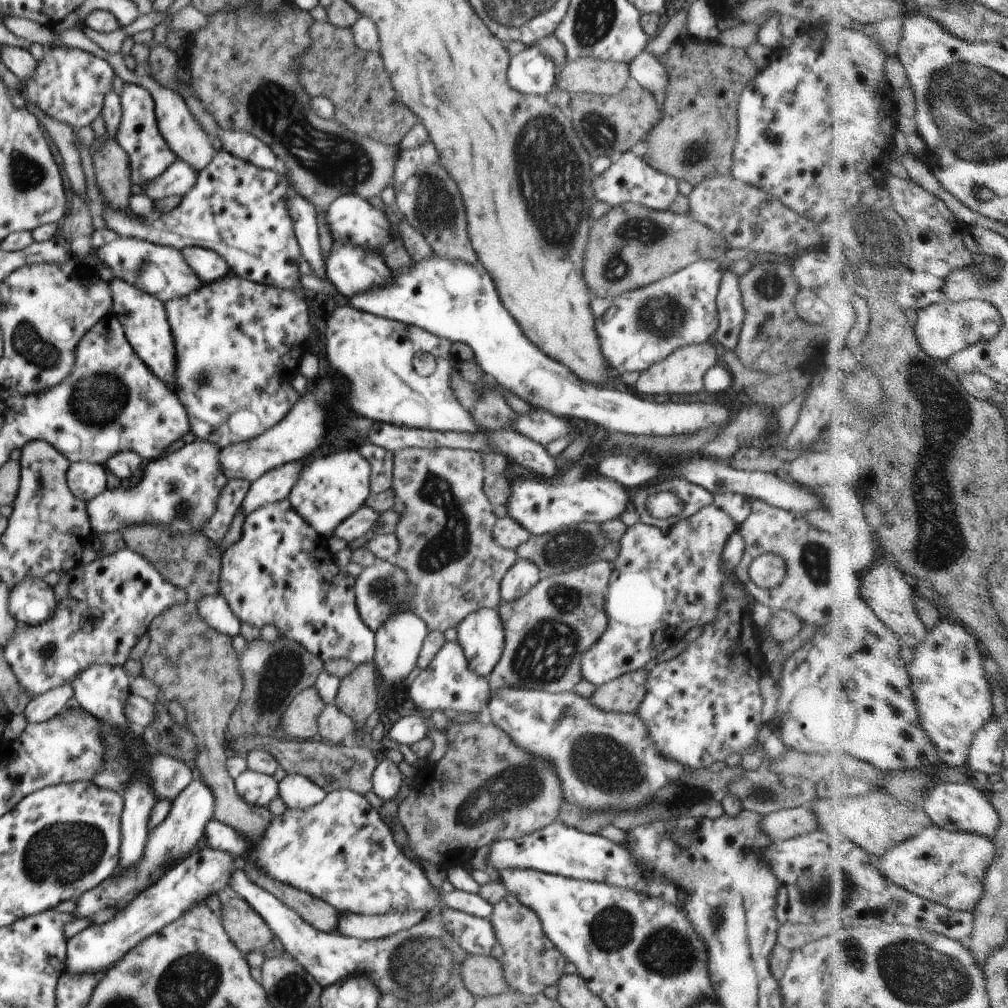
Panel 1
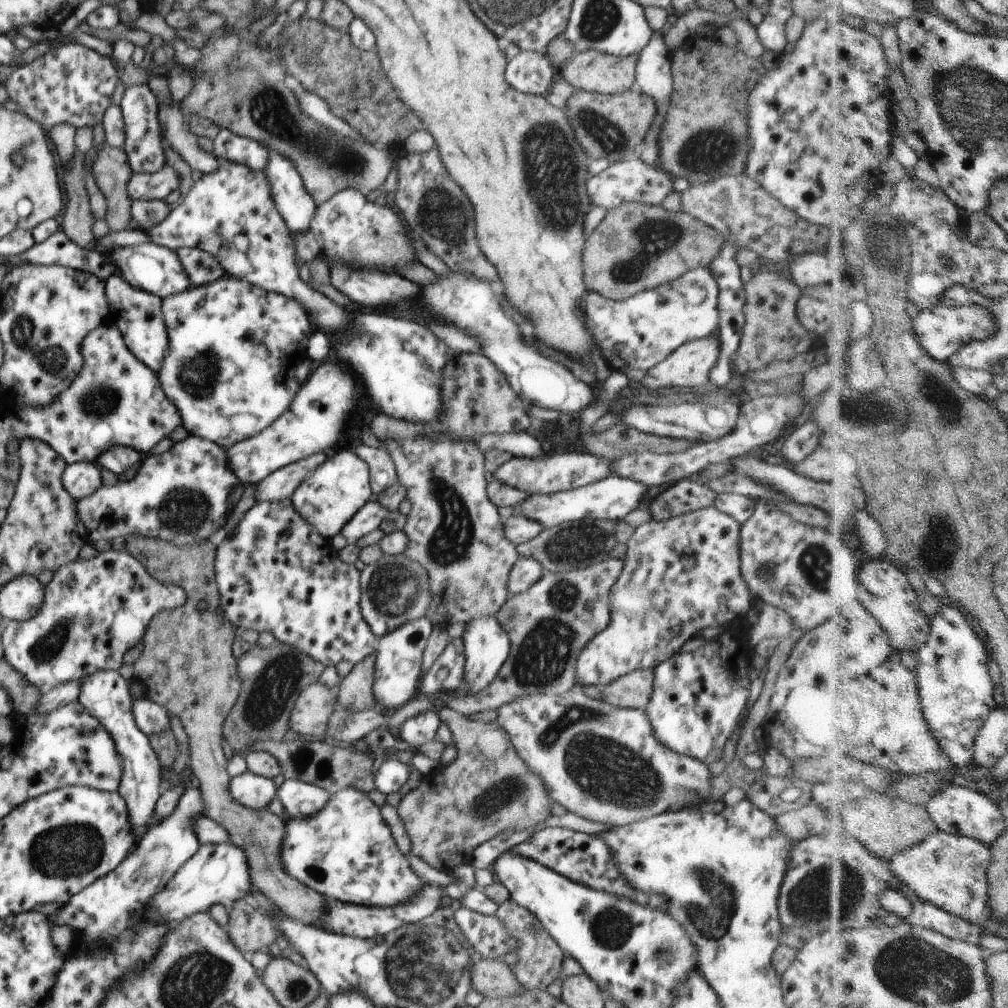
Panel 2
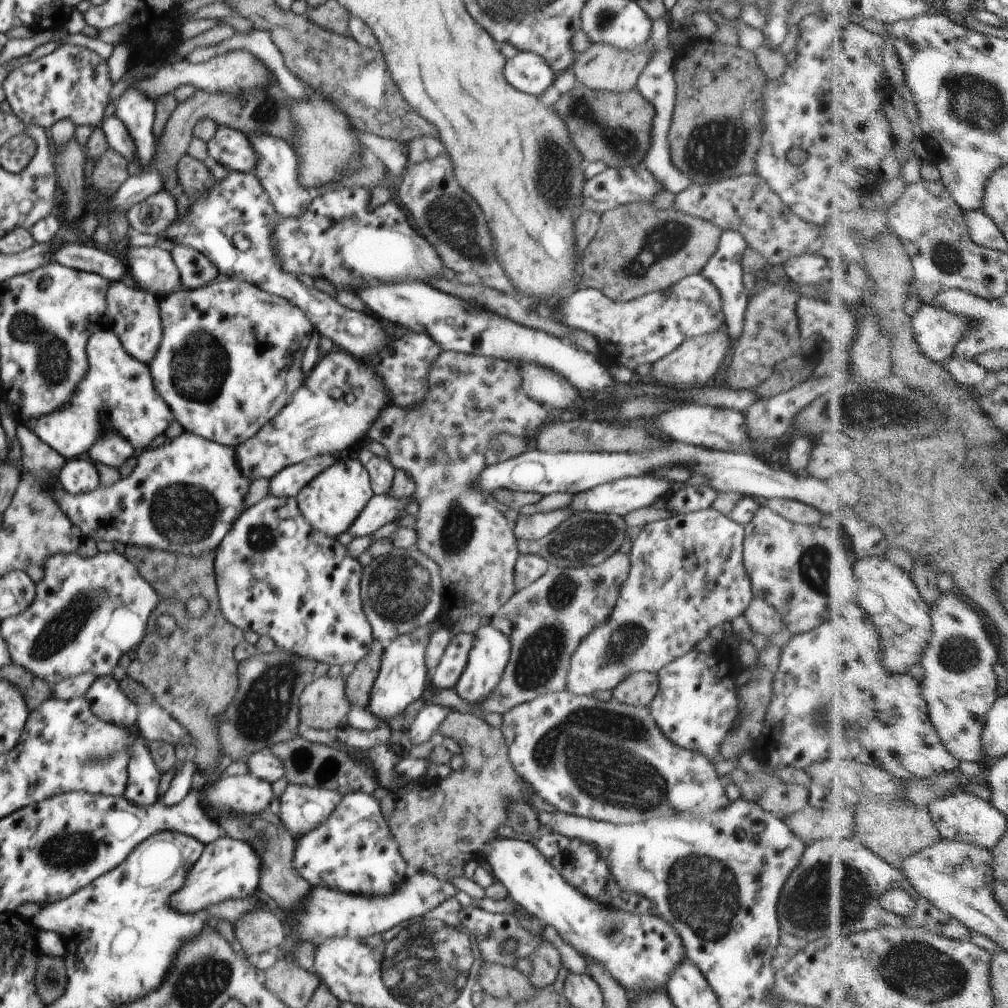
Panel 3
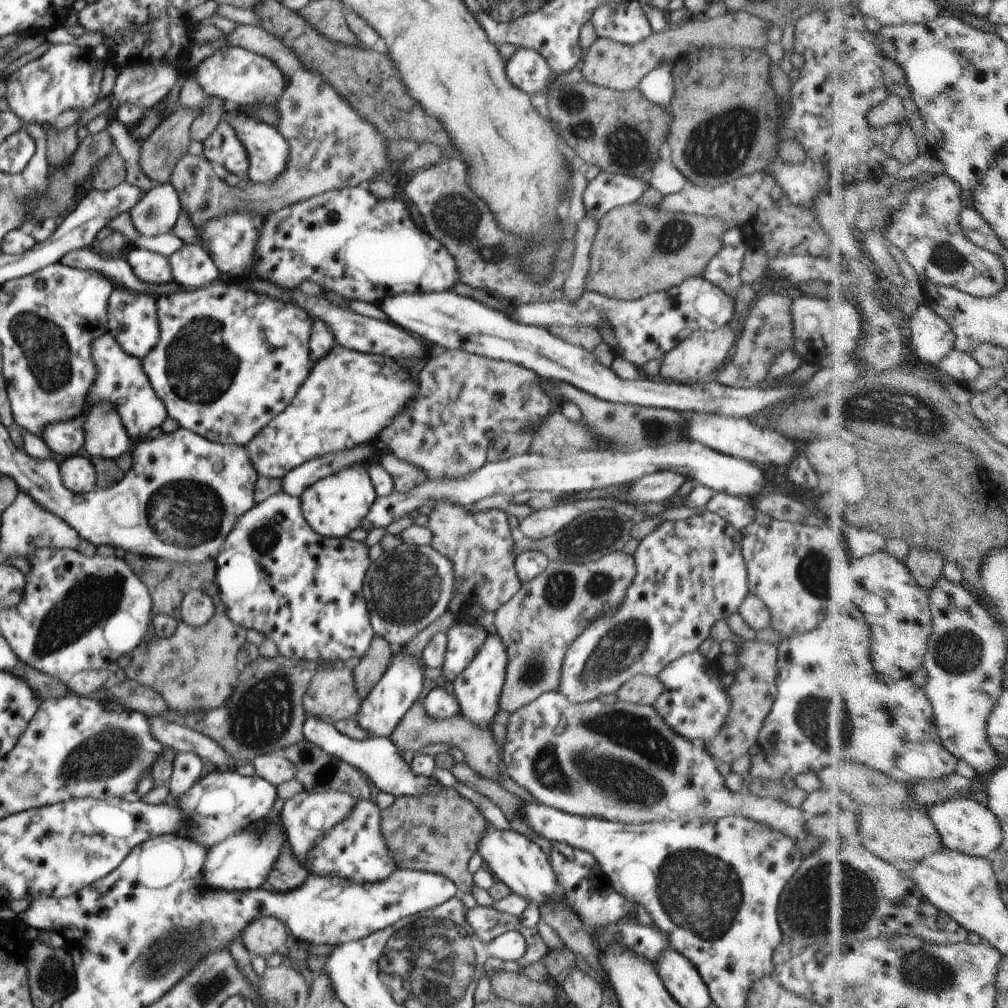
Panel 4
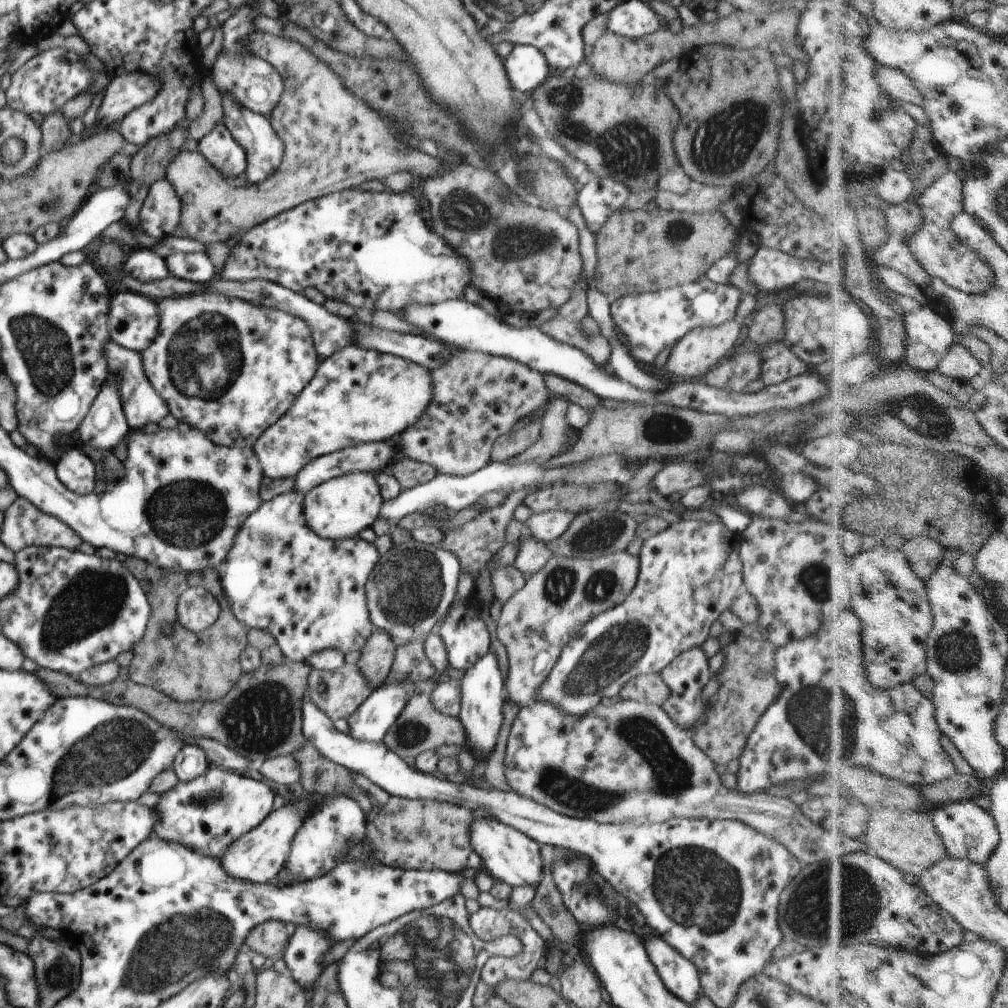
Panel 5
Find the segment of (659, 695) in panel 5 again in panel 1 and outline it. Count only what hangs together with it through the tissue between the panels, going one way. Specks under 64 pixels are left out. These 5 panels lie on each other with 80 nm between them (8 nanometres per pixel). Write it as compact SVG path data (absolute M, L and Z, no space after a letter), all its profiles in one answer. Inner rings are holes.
M639 669L614 678L607 684L596 686L595 692L588 698L594 708L602 712L635 713L638 704L642 704L646 694L647 669Z

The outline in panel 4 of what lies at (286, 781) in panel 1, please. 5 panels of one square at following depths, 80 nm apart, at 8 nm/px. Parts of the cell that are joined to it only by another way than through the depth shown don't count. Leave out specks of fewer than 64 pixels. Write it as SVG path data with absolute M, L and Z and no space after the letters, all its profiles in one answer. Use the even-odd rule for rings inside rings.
M327 790L324 793L312 794L307 791L287 800L282 807L280 816L287 832L287 842L295 859L304 866L309 860L311 851L317 843L336 827L338 823L349 818L357 800L348 793Z

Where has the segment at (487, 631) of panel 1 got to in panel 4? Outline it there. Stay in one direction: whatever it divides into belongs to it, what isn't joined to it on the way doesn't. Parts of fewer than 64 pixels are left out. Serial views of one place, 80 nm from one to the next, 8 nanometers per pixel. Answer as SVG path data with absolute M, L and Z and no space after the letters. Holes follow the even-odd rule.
M488 633L487 639L472 662L449 684L460 705L460 714L481 729L490 729L494 716L501 710L499 699L505 683L507 648L497 634Z

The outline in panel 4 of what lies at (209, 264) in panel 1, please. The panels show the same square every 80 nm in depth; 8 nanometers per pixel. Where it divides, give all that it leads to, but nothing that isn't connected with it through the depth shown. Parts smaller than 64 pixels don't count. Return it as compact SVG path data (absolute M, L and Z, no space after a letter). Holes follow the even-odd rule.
M184 245L169 256L173 280L184 289L197 289L221 278L212 257L198 245Z

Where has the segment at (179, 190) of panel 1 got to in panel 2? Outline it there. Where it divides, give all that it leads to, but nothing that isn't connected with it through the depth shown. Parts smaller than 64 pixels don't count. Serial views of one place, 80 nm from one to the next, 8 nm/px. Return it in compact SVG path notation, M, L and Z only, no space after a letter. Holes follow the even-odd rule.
M162 166L153 173L130 173L126 185L127 195L132 201L147 201L165 199L168 193L178 189L180 180L178 174L168 166Z

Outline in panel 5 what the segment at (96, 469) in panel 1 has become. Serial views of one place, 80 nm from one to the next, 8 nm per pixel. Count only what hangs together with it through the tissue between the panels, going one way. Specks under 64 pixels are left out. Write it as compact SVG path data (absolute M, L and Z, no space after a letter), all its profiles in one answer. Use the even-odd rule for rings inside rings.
M80 445L71 446L55 462L58 480L77 495L93 492L96 480L94 462L81 450Z

